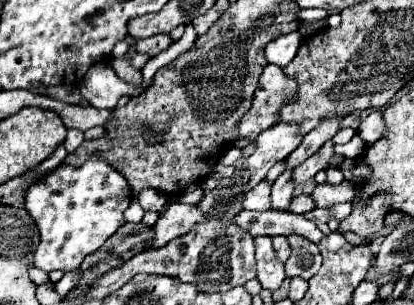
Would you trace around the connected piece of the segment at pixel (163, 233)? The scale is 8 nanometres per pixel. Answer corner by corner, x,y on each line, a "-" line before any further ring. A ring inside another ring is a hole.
173,203
171,207
165,209
165,213
159,215
157,223
153,225
153,243
149,243
147,249
163,247
171,239
185,235
191,225
201,221
203,221
203,213
195,205

